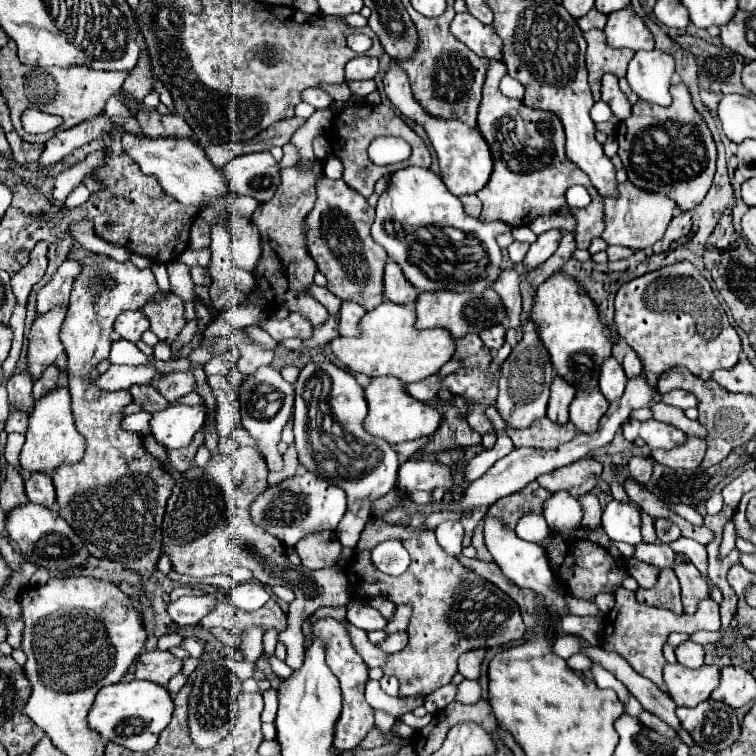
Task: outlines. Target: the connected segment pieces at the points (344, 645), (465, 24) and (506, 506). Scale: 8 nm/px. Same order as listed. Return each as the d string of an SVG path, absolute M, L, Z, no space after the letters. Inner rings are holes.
M319 618L311 624L311 636L309 640L321 640L325 642L325 656L327 656L327 666L331 672L341 680L341 690L343 690L343 710L341 716L337 718L335 724L335 734L333 734L333 746L339 750L353 750L361 744L361 740L375 726L375 710L367 704L365 700L365 684L367 684L367 666L357 656L353 650L349 636L345 634L345 626L333 618Z
M465 12L455 16L451 22L451 34L475 54L501 60L501 38L495 34L493 26L483 26L471 14Z
M537 482L527 484L521 492L515 492L507 498L497 500L487 516L497 516L501 519L511 530L515 529L516 524L520 517L524 514L543 514L543 502L549 498L551 494L547 490L543 490Z

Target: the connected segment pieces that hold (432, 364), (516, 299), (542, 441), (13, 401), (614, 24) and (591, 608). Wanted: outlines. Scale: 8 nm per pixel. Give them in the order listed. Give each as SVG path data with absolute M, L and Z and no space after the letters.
M381 302L375 310L367 312L361 322L361 334L355 338L339 336L331 340L331 352L355 374L375 376L395 376L401 382L417 382L451 360L455 352L455 340L445 330L417 330L413 306L397 306L393 302Z
M501 270L499 280L493 284L493 290L499 294L505 312L507 312L507 328L519 326L521 316L521 294L519 294L519 274L515 270Z
M541 418L541 422L535 422L535 426L529 428L529 430L507 428L507 434L509 434L509 438L513 440L515 446L555 450L561 444L573 440L577 436L577 430L569 422L565 426L553 426L553 422L549 422L549 418Z
M19 370L9 382L7 382L7 390L9 390L9 404L11 406L19 406L25 412L31 412L33 408L33 396L31 396L31 388L33 388L33 378L27 370Z
M629 8L609 14L607 26L607 44L613 48L629 48L633 52L653 50L653 36L643 24L643 20Z
M567 594L567 610L569 614L573 616L601 616L601 612L597 610L597 606L589 600L579 600L579 598L573 598Z

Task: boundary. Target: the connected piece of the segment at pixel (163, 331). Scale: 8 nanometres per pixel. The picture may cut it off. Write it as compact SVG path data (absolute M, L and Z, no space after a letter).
M167 292L167 298L161 304L147 302L143 306L143 310L145 310L145 314L151 322L151 332L157 334L159 342L165 342L165 344L173 346L173 342L181 334L183 326L187 324L185 306L183 306L181 298Z

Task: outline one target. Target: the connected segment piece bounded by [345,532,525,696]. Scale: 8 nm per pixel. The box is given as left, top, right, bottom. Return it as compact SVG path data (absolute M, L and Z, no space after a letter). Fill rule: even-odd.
M429 532L429 536L417 536L417 538L407 540L405 548L409 550L413 562L403 576L393 578L393 576L381 574L371 562L371 550L363 550L355 554L351 566L345 570L355 598L381 596L381 598L395 602L397 606L407 604L413 610L409 618L409 626L405 630L409 636L409 644L401 652L387 656L387 662L383 666L383 672L387 676L395 676L401 682L399 696L413 696L413 694L425 694L425 692L429 694L429 690L433 692L441 688L443 684L447 684L447 674L457 672L457 658L469 650L495 648L495 646L503 646L503 644L523 638L525 624L521 620L519 606L503 590L493 586L489 580L479 578L473 570L465 568L457 558L449 558L447 554L443 554L441 546L437 546L433 532Z

